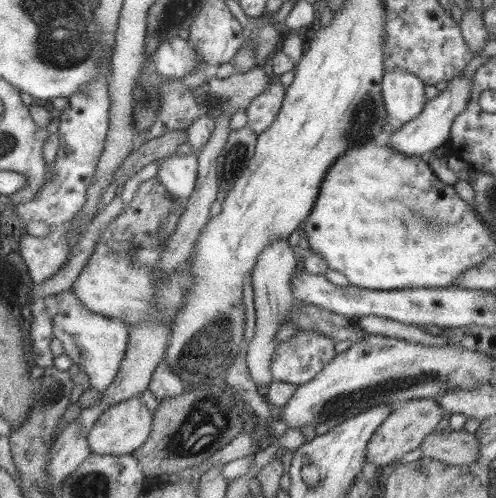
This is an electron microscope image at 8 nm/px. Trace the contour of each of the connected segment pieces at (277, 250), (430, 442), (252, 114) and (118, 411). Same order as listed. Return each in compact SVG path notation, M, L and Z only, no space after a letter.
M275 240L267 244L267 247L263 247L250 274L255 327L254 335L247 342L244 359L247 372L255 386L263 386L273 380L271 372L269 372L269 365L271 364L271 355L277 346L277 343L274 342L275 333L287 318L287 313L295 302L293 292L291 292L291 277L296 267L295 264L297 264L297 258L294 256L288 240Z
M448 428L434 430L422 441L419 448L422 457L443 462L450 466L463 467L475 463L479 457L479 442L473 434L463 429L453 431Z
M273 75L265 91L262 91L246 108L246 126L256 135L262 133L275 120L281 108L284 90L279 75Z
M139 396L122 400L111 408L99 412L99 418L91 424L91 431L86 437L90 454L121 456L133 453L149 437L152 416Z

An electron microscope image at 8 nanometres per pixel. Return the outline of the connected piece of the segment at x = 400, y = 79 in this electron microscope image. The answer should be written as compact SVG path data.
M391 69L385 71L382 76L381 95L383 98L383 107L387 116L397 118L402 124L414 119L419 114L419 111L425 105L426 100L424 94L424 83L412 75L410 72L403 69Z

